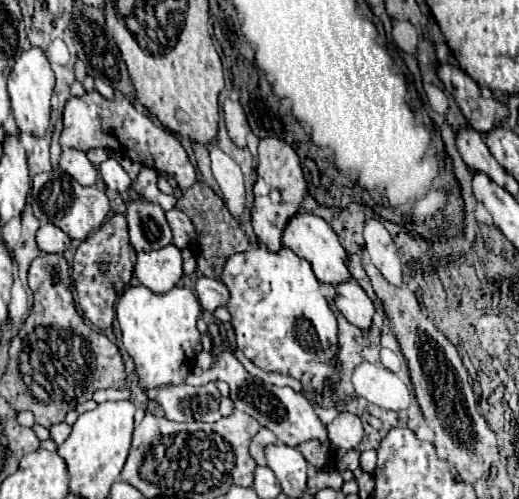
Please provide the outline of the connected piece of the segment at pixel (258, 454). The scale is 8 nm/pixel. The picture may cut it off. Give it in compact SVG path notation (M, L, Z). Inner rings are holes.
M261 429L249 443L249 455L257 461L257 465L265 465L267 463L265 455L263 455L263 447L267 443L277 443L275 435L271 435L271 431L267 431L267 429Z

